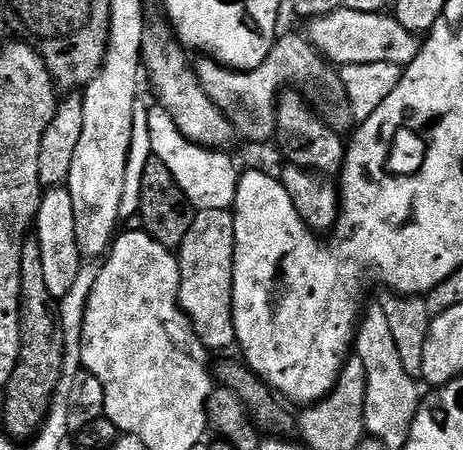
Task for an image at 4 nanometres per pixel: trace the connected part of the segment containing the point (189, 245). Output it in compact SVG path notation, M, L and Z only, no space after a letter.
M223 207L204 209L195 215L192 230L188 230L188 238L184 238L181 248L177 249L178 269L180 270L180 294L178 301L182 303L182 311L190 319L190 325L202 339L207 349L226 348L235 343L234 338L234 243L236 242L236 226L233 211Z

